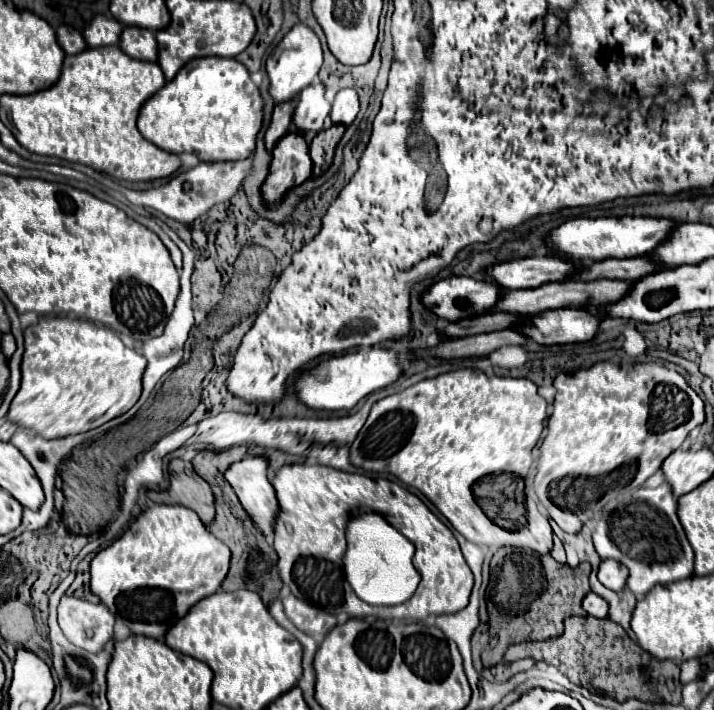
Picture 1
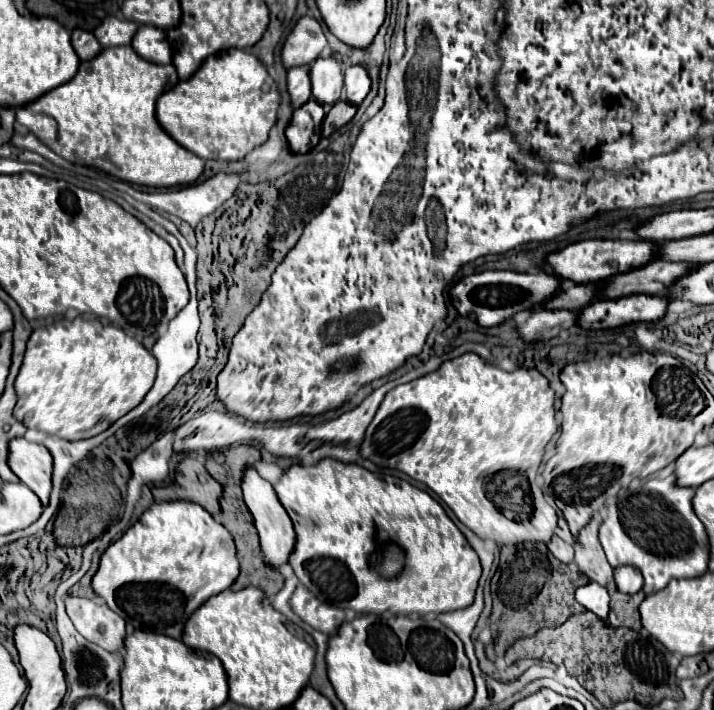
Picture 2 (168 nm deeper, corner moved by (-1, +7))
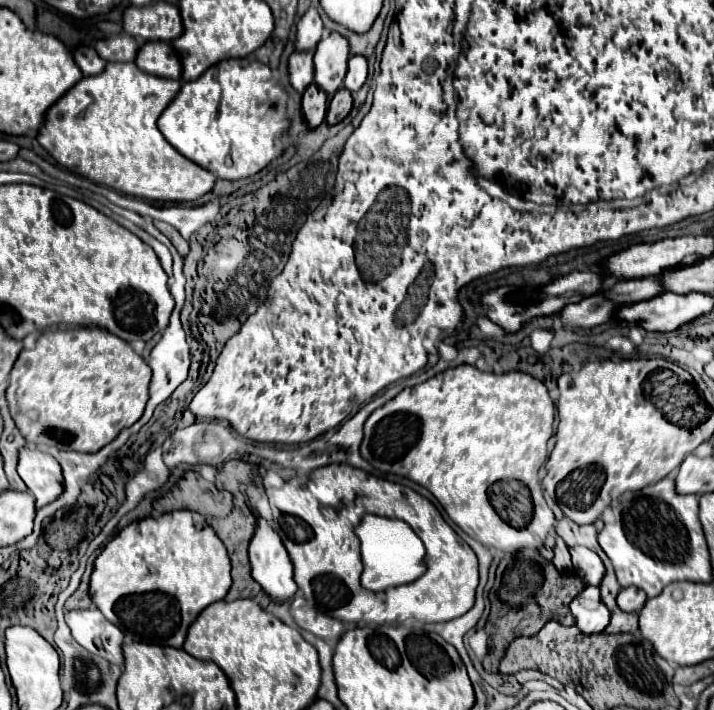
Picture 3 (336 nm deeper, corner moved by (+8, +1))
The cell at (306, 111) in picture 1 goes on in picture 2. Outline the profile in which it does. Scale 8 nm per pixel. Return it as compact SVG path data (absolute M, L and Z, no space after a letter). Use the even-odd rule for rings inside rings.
M331 53L327 57L319 57L311 65L311 83L313 83L313 97L323 103L323 107L331 107L341 99L343 91L343 71L341 61Z

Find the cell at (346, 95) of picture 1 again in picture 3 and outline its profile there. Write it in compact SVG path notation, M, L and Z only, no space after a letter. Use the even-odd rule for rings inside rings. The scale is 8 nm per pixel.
M354 55L348 59L348 73L344 79L344 87L356 95L358 89L366 83L366 75L368 75L368 65L366 59L362 55Z

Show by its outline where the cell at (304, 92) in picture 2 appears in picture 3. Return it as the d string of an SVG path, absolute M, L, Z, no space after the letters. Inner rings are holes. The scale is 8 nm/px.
M292 53L288 59L288 77L290 77L292 89L296 93L304 93L314 77L312 55L310 53Z

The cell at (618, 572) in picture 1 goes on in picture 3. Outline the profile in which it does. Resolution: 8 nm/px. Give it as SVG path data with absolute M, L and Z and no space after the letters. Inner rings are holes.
M632 585L630 587L624 587L618 597L616 597L616 603L622 611L626 613L634 613L634 611L640 611L642 605L646 601L646 593L642 593L640 589L634 589Z

